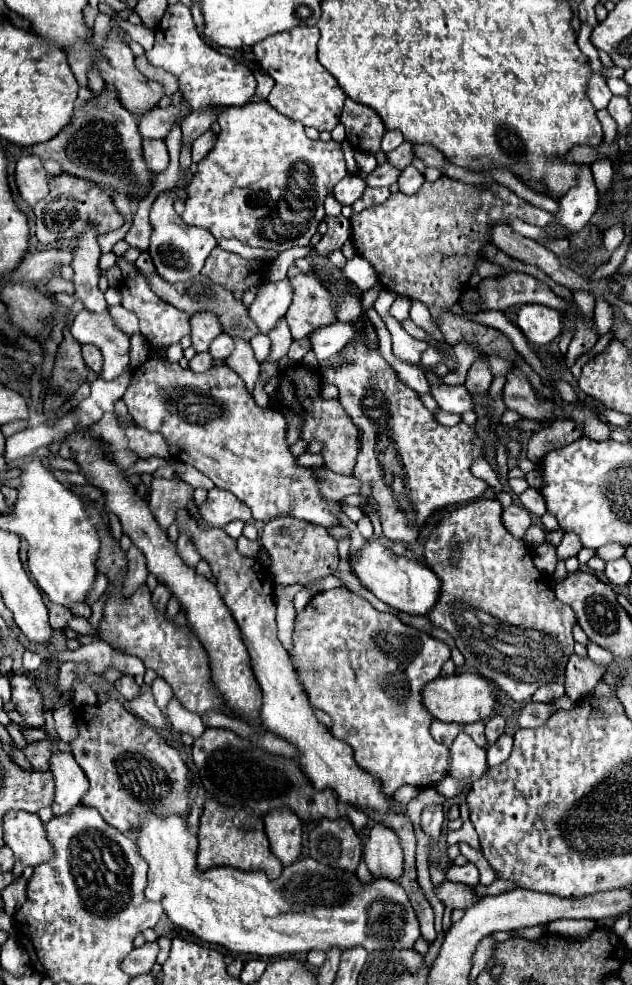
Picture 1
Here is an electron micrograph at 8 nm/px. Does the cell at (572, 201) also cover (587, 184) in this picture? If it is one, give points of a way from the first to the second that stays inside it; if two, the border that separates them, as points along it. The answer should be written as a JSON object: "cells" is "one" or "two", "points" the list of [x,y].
{"cells":"one","points":[[574,203]]}

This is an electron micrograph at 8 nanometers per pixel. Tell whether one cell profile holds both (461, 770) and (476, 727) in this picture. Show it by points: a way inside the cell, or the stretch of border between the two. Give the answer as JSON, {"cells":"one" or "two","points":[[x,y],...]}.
{"cells":"two","points":[[463,729],[474,740],[474,743],[477,744],[478,747],[486,749]]}

